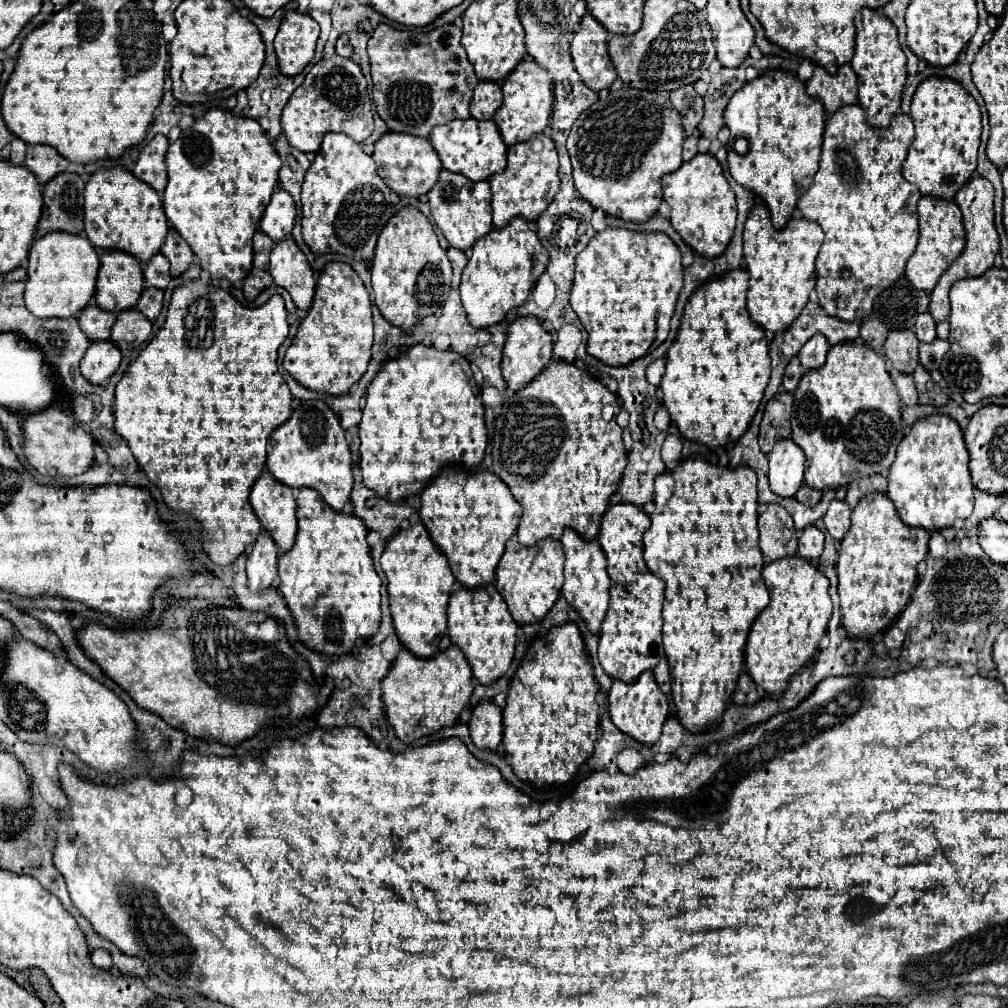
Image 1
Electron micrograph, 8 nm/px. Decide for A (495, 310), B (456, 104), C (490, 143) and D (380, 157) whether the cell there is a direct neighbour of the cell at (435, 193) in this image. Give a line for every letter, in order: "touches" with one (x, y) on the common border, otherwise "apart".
A: touches (481, 237)
B: apart
C: touches (464, 176)
D: touches (434, 184)

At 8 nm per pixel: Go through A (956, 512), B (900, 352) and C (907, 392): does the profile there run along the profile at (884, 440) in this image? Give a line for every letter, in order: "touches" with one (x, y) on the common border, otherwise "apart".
A: touches (895, 453)
B: touches (885, 358)
C: touches (897, 393)

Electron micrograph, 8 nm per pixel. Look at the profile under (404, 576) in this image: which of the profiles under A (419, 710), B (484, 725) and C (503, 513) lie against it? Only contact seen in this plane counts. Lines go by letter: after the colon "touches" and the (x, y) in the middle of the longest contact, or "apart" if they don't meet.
A: touches (419, 656)
B: apart
C: touches (439, 551)

